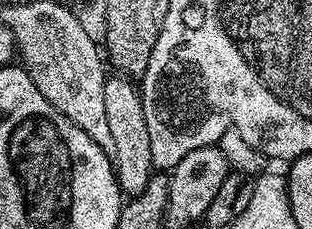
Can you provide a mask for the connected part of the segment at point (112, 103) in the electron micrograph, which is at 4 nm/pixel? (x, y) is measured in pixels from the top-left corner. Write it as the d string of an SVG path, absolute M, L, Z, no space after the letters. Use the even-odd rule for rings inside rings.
M125 76L107 77L104 84L104 112L112 132L114 175L123 195L133 196L148 188L156 173L152 160L152 139L148 137L148 120L144 120L144 104L139 87Z

